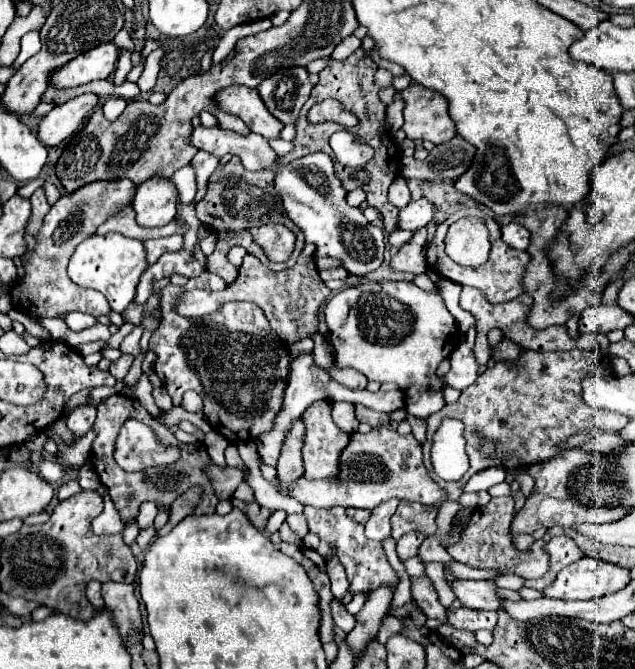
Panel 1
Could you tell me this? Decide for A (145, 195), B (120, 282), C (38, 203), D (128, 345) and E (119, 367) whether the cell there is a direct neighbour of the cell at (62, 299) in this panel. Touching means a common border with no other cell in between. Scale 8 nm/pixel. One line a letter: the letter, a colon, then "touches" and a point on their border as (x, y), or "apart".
A: touches (134, 195)
B: touches (81, 286)
C: touches (42, 223)
D: apart
E: apart

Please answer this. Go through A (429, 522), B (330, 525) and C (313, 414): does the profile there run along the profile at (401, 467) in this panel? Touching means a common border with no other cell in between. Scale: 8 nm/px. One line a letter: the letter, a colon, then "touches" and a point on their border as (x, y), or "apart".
A: touches (419, 502)
B: touches (324, 506)
C: touches (338, 466)

